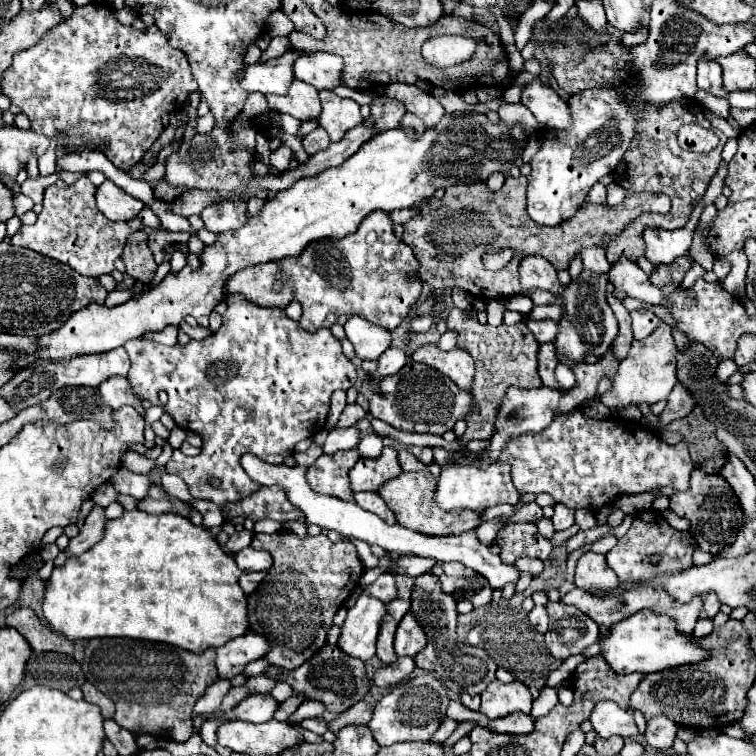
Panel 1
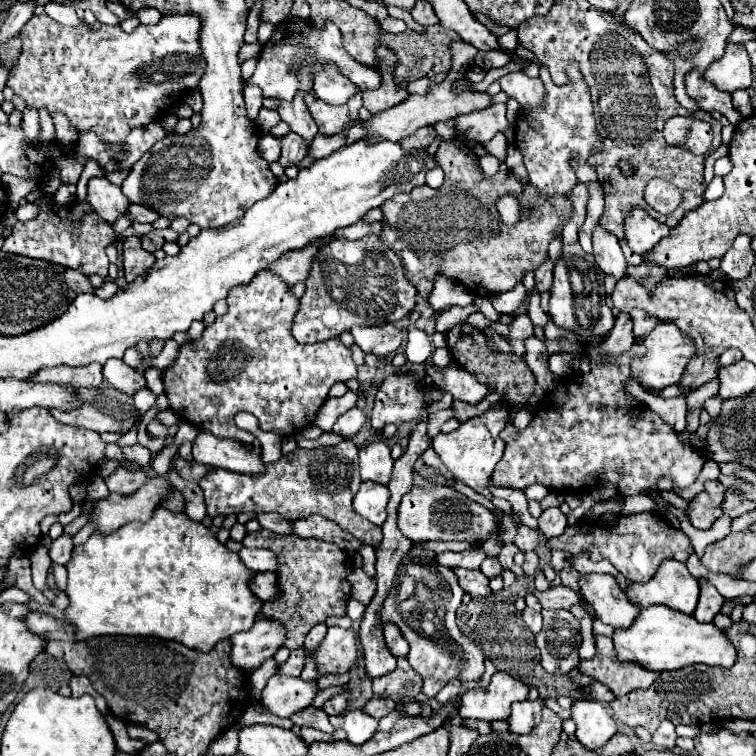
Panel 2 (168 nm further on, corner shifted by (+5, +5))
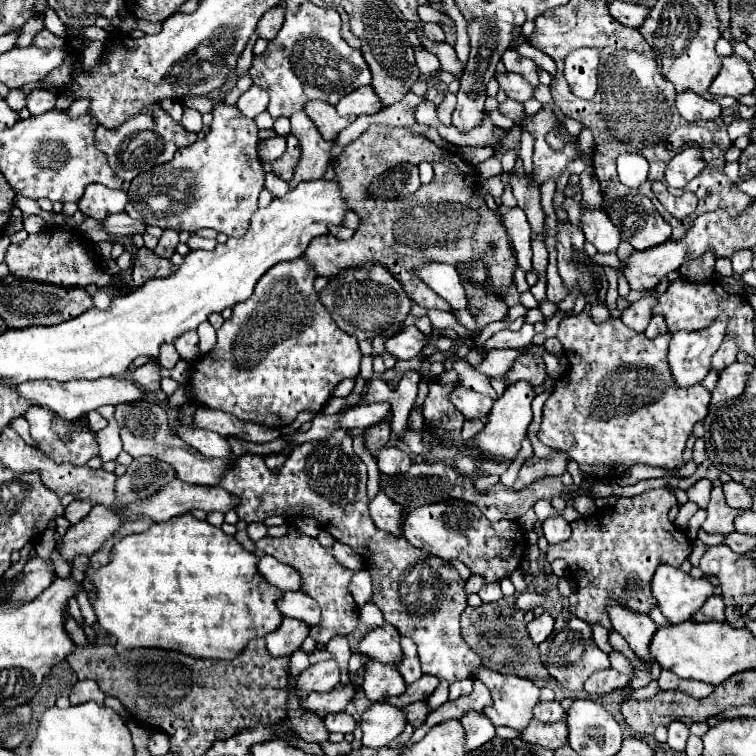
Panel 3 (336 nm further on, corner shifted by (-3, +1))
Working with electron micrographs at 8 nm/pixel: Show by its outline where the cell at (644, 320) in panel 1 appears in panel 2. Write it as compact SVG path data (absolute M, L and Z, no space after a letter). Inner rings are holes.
M632 309L630 311L630 317L634 321L634 331L632 333L634 333L636 339L648 335L658 325L658 319L656 317L652 317L652 315L648 315L646 311L640 311L640 309Z

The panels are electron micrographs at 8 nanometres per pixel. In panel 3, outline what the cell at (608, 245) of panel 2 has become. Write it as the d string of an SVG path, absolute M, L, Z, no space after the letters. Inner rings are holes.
M580 203L580 213L580 223L586 241L590 241L598 249L598 253L616 251L620 235L614 223L608 219L604 207L588 207L586 203Z

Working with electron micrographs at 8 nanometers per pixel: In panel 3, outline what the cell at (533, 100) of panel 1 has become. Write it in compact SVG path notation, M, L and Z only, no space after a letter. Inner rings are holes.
M502 73L502 75L494 75L494 79L498 81L500 89L514 101L528 101L532 99L532 87L526 83L524 77L516 75L516 73Z

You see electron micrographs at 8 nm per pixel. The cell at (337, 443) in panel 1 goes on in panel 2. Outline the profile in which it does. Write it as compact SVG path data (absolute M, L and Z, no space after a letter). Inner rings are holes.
M354 407L354 409L346 411L342 417L338 417L338 421L334 423L332 433L340 435L344 439L350 439L360 431L364 421L366 421L366 413L362 409L358 409L358 407Z

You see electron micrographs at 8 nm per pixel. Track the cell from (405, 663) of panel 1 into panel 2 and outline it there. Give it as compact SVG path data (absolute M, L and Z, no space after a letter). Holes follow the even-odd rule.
M406 657L398 659L398 667L388 673L382 675L374 681L372 685L374 695L380 697L404 697L404 699L416 699L416 695L422 691L422 679L420 675L410 667Z

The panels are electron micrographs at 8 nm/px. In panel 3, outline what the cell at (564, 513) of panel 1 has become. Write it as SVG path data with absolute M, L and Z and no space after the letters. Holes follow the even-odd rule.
M562 517L546 519L542 527L544 527L544 537L548 539L550 545L560 543L560 541L568 539L568 535L570 535L570 525L568 525L568 521L564 521Z

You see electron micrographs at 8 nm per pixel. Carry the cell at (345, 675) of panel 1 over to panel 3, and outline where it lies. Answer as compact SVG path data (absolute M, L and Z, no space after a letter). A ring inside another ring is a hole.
M328 713L324 717L324 725L330 733L352 733L356 729L356 721L348 713Z

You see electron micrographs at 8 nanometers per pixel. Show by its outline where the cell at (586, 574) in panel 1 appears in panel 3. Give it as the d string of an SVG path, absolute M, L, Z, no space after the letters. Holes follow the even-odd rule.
M610 601L608 613L610 613L610 621L612 621L614 629L628 641L630 649L640 659L654 663L654 659L650 655L650 641L652 641L652 635L658 631L658 625L648 615L632 613L632 611L620 607L616 601Z

